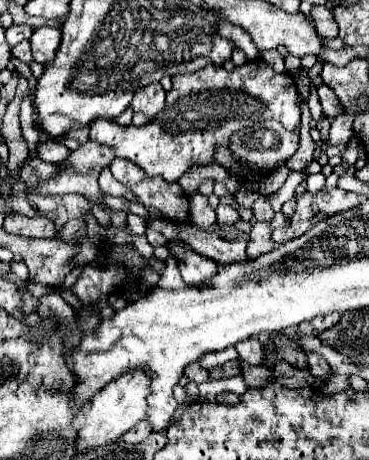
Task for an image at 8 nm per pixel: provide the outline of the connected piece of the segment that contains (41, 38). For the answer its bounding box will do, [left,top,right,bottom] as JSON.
[31,26,61,64]

